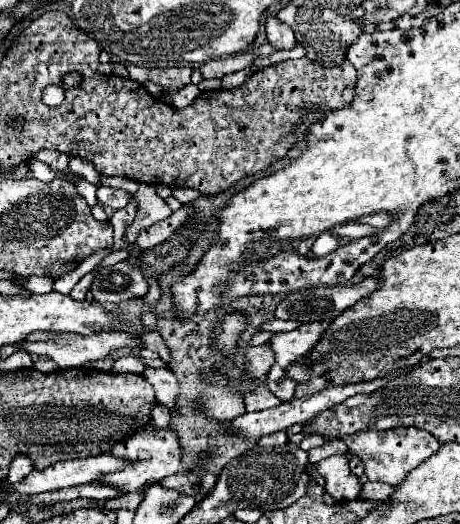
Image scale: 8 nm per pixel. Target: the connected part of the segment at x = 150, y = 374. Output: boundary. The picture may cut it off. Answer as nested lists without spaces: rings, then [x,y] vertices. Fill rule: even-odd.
[[[146,367],[144,369],[144,379],[148,383],[152,383],[154,391],[156,391],[156,399],[164,405],[170,407],[172,415],[174,415],[174,407],[176,407],[176,401],[178,401],[178,395],[176,395],[176,375],[170,371],[170,369],[154,369],[154,367]]]

